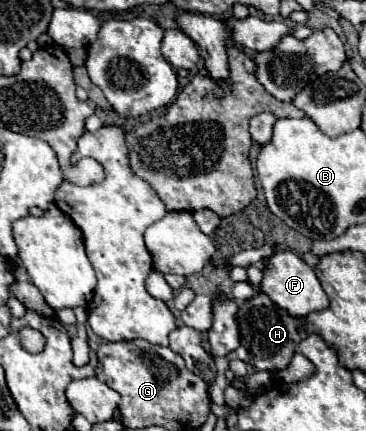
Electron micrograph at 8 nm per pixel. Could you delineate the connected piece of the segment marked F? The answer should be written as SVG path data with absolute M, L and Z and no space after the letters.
M277 251L263 269L261 291L267 293L275 305L285 309L291 317L307 317L313 311L323 311L329 307L329 299L315 275L315 271L295 253L291 251Z

